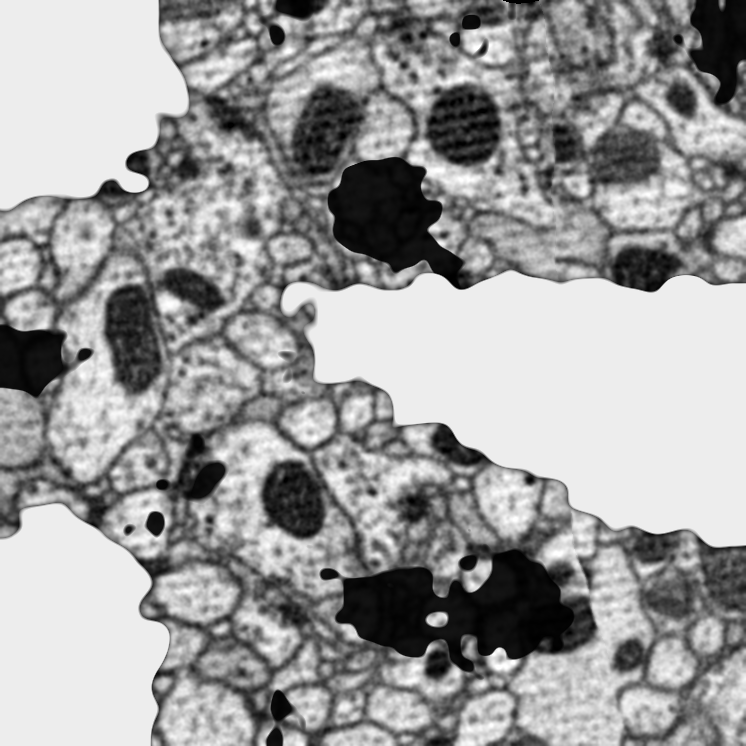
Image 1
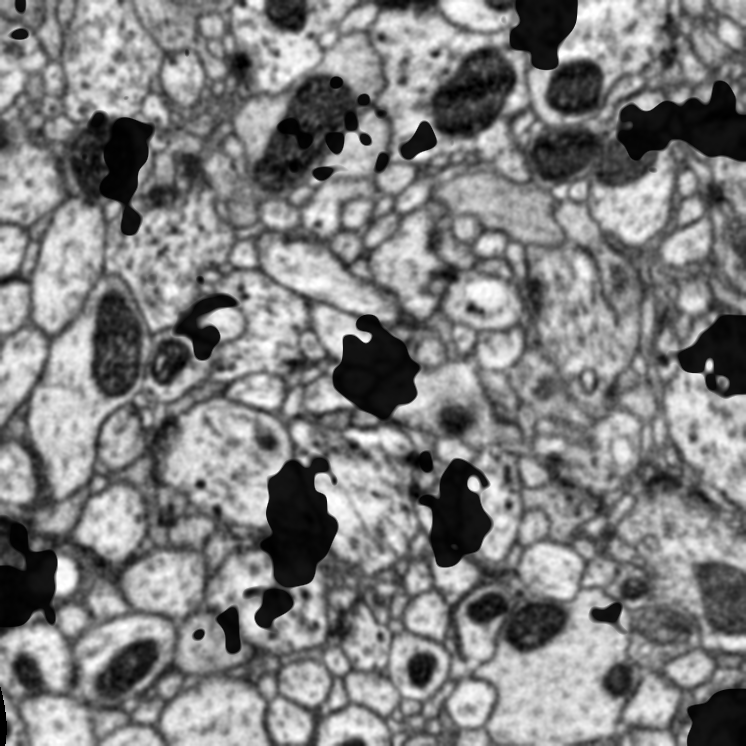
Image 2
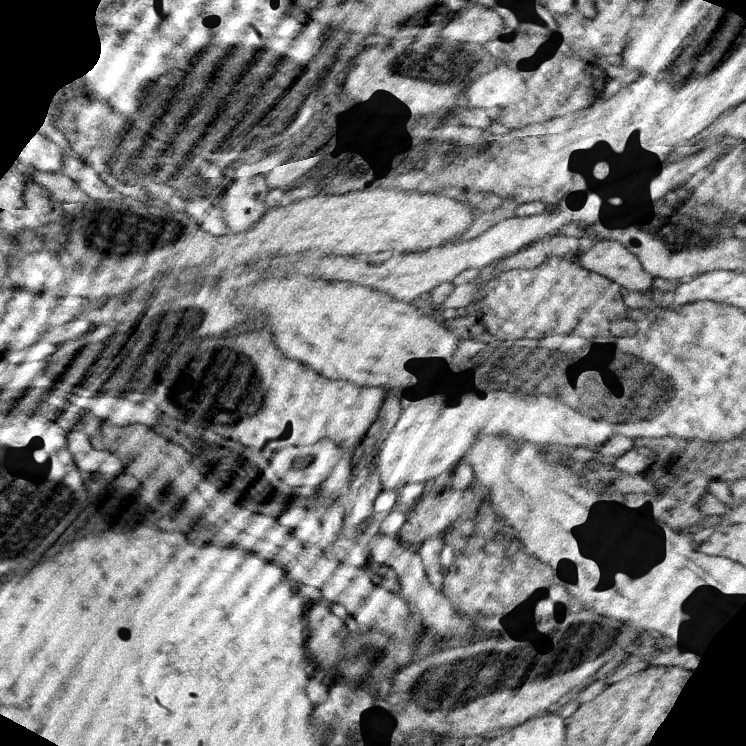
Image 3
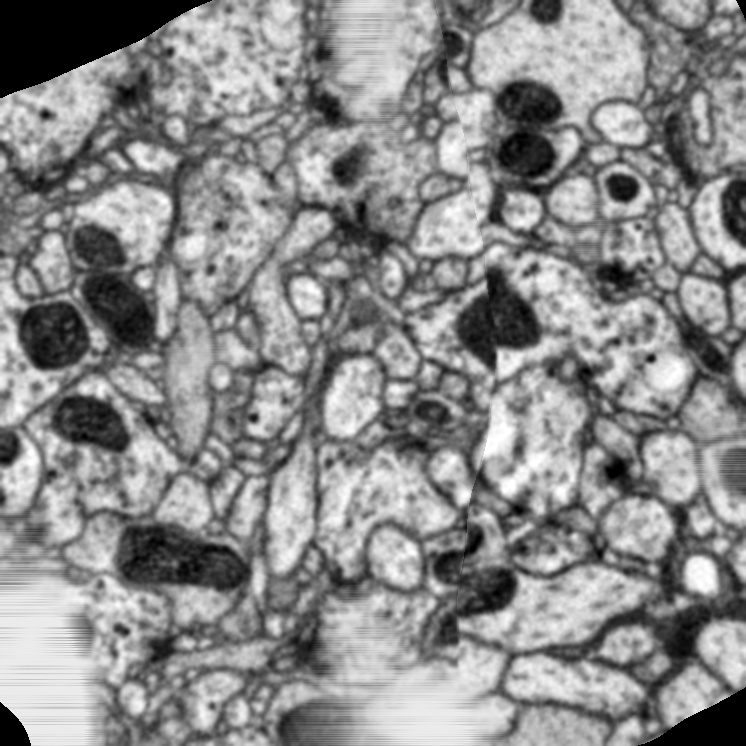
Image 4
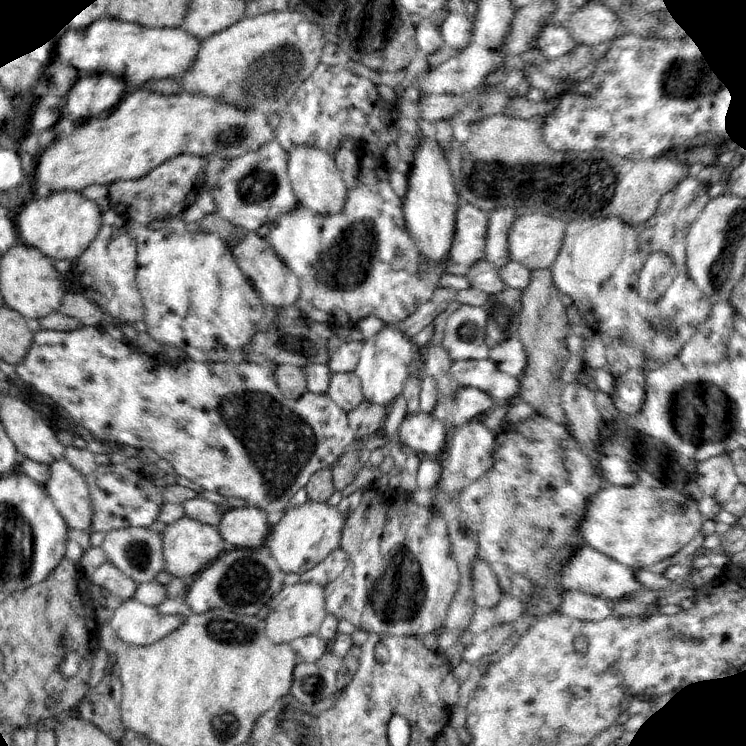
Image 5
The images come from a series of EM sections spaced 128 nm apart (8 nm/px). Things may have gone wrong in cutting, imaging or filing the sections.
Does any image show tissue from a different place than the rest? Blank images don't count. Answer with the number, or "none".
3

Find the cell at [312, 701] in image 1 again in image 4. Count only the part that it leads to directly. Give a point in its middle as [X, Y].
[705, 300]

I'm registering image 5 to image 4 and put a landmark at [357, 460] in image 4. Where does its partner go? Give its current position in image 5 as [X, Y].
[378, 295]

